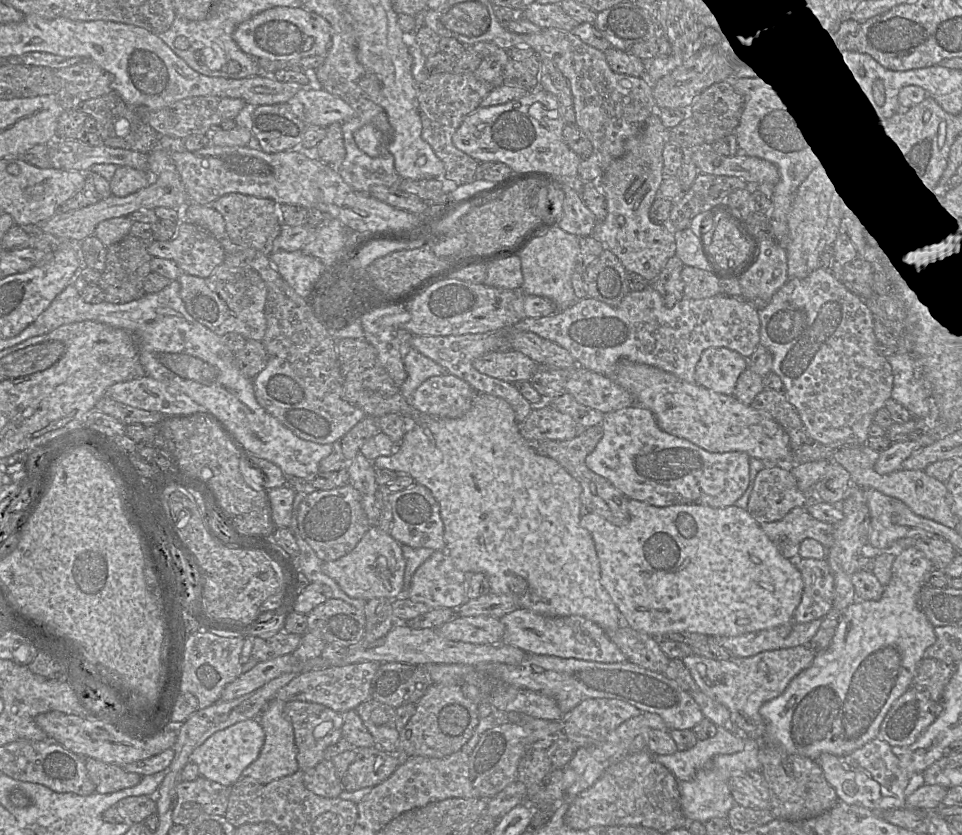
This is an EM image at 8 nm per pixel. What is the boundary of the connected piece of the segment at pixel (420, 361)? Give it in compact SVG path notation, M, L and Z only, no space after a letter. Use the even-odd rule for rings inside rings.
M410 348L404 358L407 373L406 380L399 386L400 392L411 404L415 390L428 378L447 374L447 370L424 356L414 348Z

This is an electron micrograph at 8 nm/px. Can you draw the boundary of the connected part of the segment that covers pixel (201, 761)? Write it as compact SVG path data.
M258 718L239 721L212 734L193 750L189 761L198 766L200 776L224 786L232 786L242 777L244 769L258 758L264 742L265 733Z

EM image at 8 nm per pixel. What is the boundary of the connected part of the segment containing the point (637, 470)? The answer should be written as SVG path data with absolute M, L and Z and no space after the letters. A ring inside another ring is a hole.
M632 405L605 413L601 422L603 436L586 456L586 466L606 478L627 498L657 507L677 504L698 504L714 508L735 505L746 492L750 482L750 456L746 452L709 452L687 439L663 431L654 414L647 408Z

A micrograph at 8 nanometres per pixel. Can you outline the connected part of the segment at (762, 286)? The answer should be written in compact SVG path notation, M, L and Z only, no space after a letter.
M774 239L760 240L755 263L739 278L742 298L760 308L788 279L786 249Z

